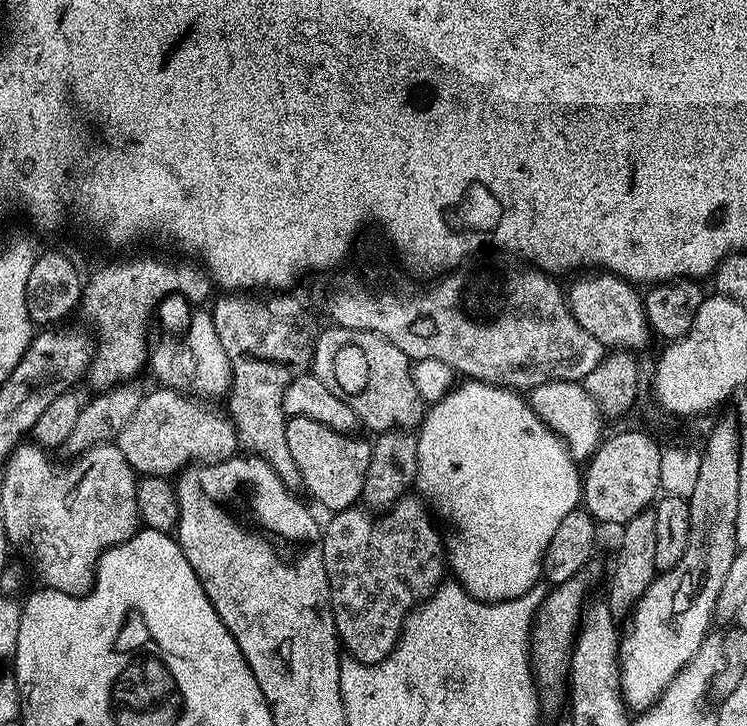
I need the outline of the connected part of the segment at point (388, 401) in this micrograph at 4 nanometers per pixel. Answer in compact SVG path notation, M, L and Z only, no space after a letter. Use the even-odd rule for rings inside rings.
M352 330L352 336L348 336L348 340L352 340L352 344L350 344L352 354L350 354L350 358L340 358L340 366L356 368L354 384L344 386L344 382L340 382L340 386L346 390L352 388L352 392L360 392L360 390L366 392L366 388L368 388L370 390L368 402L372 402L372 404L352 404L348 407L352 411L353 417L359 423L361 420L372 431L372 434L389 432L397 426L411 425L408 424L411 420L419 421L422 416L422 401L412 387L410 361L407 356L402 354L402 350L398 350L398 346L394 346L386 338L373 332ZM354 342L364 344L362 350L358 346L354 346Z

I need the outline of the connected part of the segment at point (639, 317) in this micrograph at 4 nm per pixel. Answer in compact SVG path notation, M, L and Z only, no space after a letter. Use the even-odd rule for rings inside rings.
M603 270L597 276L580 276L566 288L568 313L586 334L594 334L605 346L617 346L624 350L637 350L650 337L648 320L644 316L644 302L641 293L635 292L629 281Z

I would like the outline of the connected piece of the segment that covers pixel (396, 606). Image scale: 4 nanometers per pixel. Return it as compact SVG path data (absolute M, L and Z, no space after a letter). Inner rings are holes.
M410 495L400 496L391 507L379 514L373 514L360 506L343 508L341 512L331 513L327 517L328 524L326 520L322 528L320 541L328 585L332 591L336 634L343 651L348 651L356 659L353 661L360 666L381 664L395 650L408 617L424 601L429 600L446 580L445 541L441 533L440 536L436 533L436 528L432 525L433 517L425 501L419 495Z

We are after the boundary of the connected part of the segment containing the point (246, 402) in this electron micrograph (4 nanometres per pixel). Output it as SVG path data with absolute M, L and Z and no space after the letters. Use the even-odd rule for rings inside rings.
M244 376L238 377L237 380L235 377L234 384L240 388L231 389L233 392L228 404L236 408L237 414L240 415L234 420L239 447L245 453L262 457L286 482L299 481L298 466L294 466L294 458L290 458L290 446L286 446L286 417L280 409L279 389L268 388L272 384L268 376L252 376L249 380ZM247 384L252 389L244 388Z

